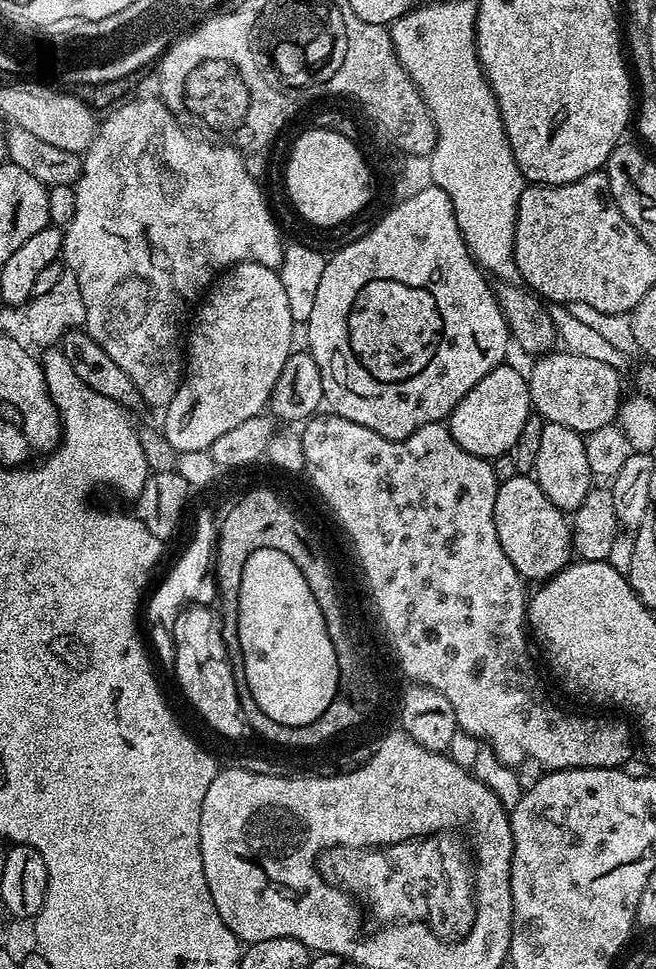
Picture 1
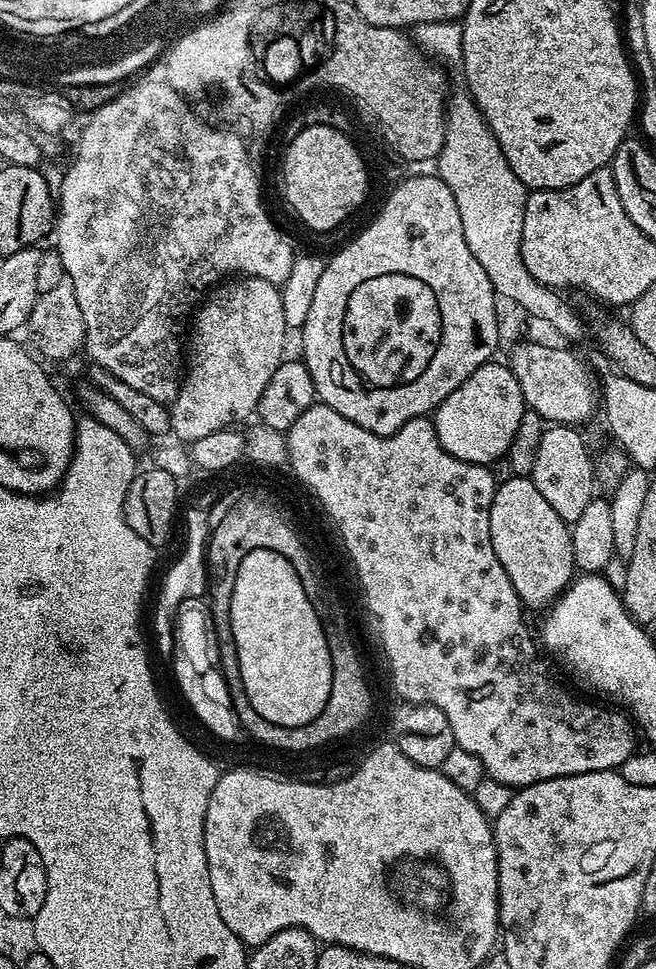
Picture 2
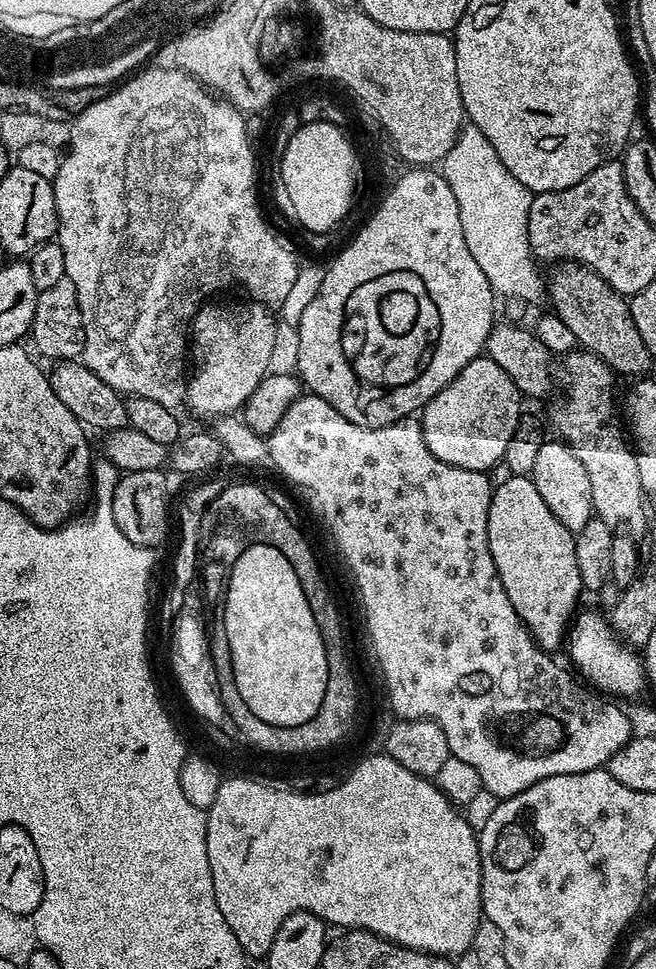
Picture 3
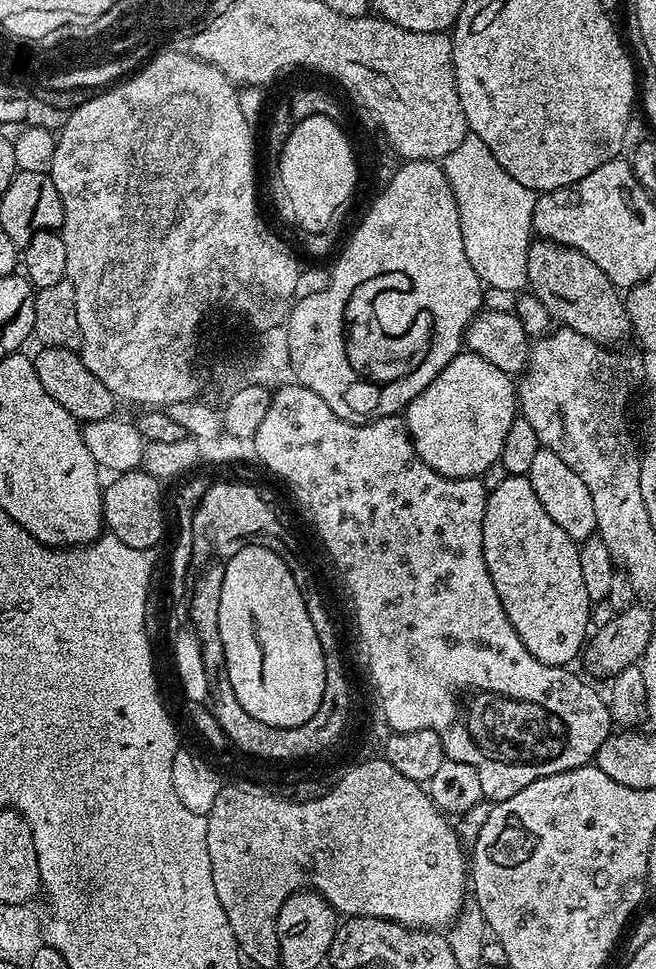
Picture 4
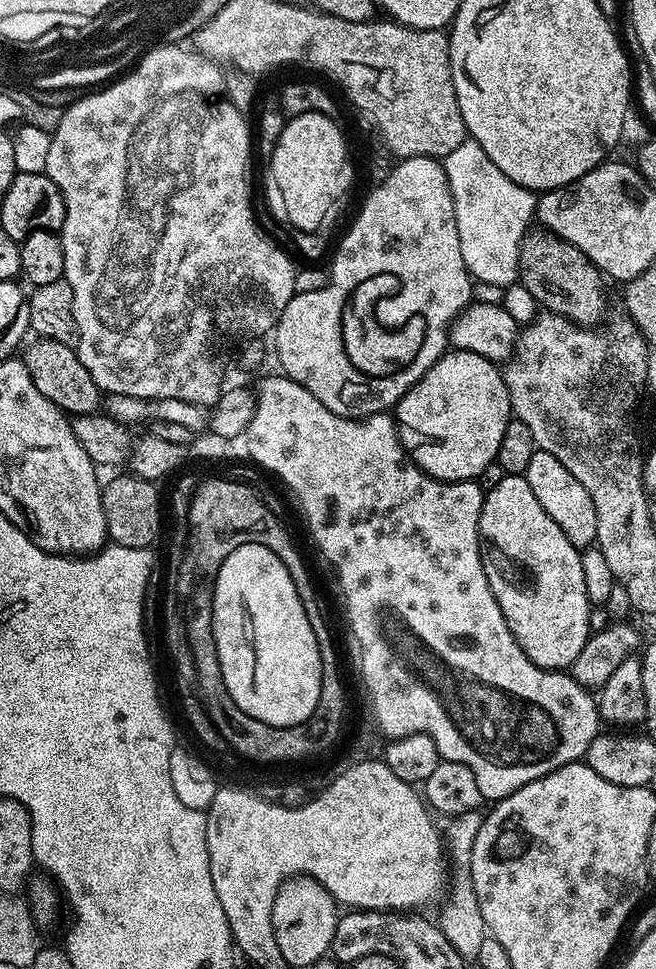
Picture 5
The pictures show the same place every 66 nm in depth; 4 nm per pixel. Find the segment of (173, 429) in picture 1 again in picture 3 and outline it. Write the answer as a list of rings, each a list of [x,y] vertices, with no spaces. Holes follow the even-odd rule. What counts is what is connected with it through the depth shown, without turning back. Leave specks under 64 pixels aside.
[[[259,302],[248,304],[205,303],[190,325],[193,341],[204,344],[196,373],[186,384],[186,404],[200,416],[215,418],[239,413],[261,378],[269,375],[268,363],[275,340],[277,317]]]

